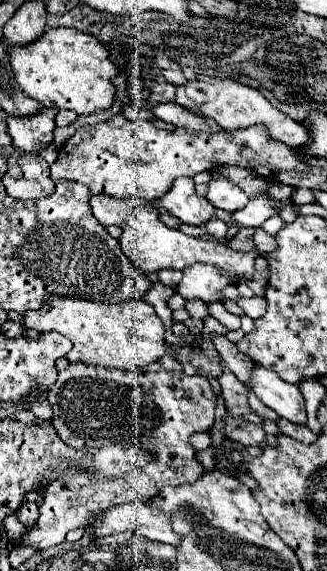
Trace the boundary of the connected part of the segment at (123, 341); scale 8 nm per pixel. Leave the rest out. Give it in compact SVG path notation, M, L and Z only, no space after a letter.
M52 297L42 309L24 313L26 329L36 331L58 331L74 343L66 354L68 363L100 365L108 369L144 369L160 361L166 353L164 327L152 305L146 301L126 301L126 303L92 303L84 299Z

